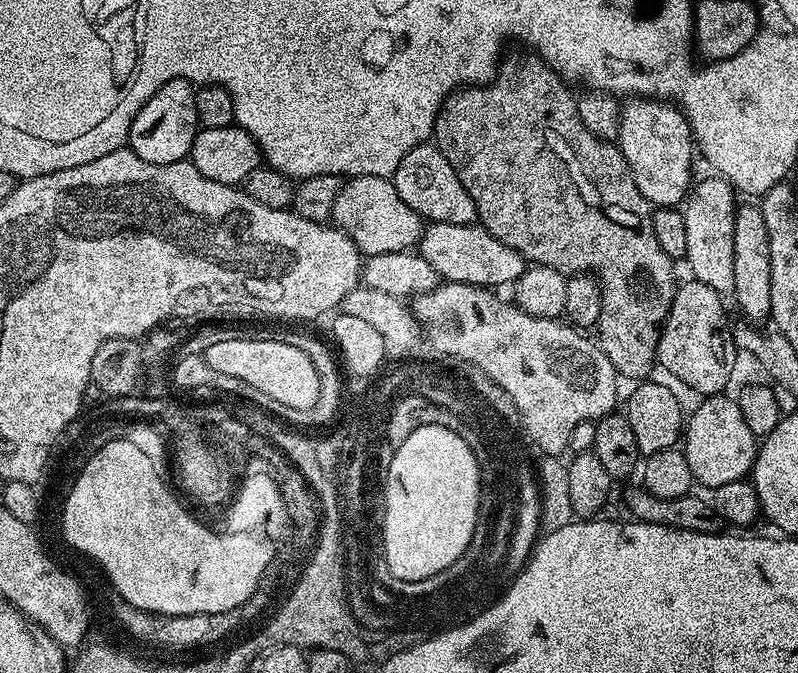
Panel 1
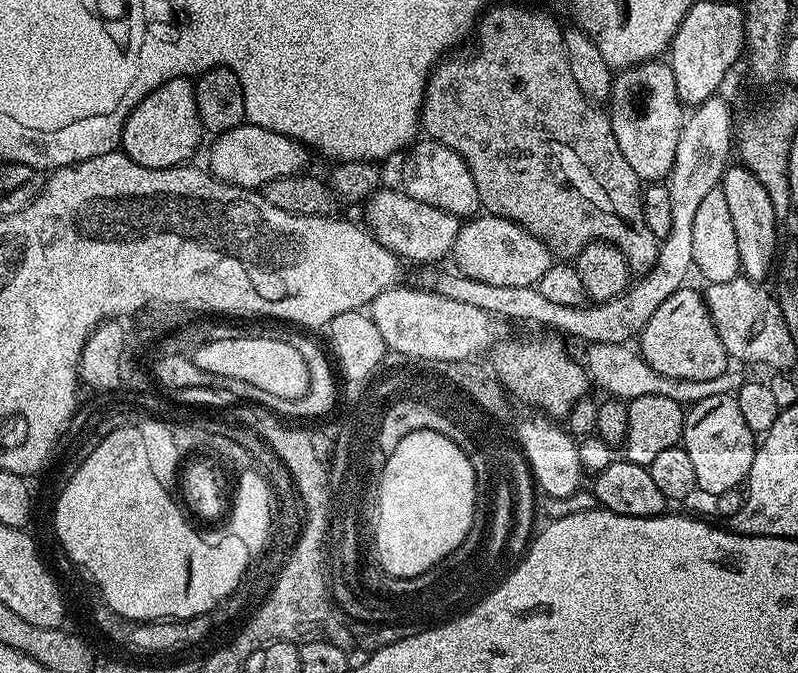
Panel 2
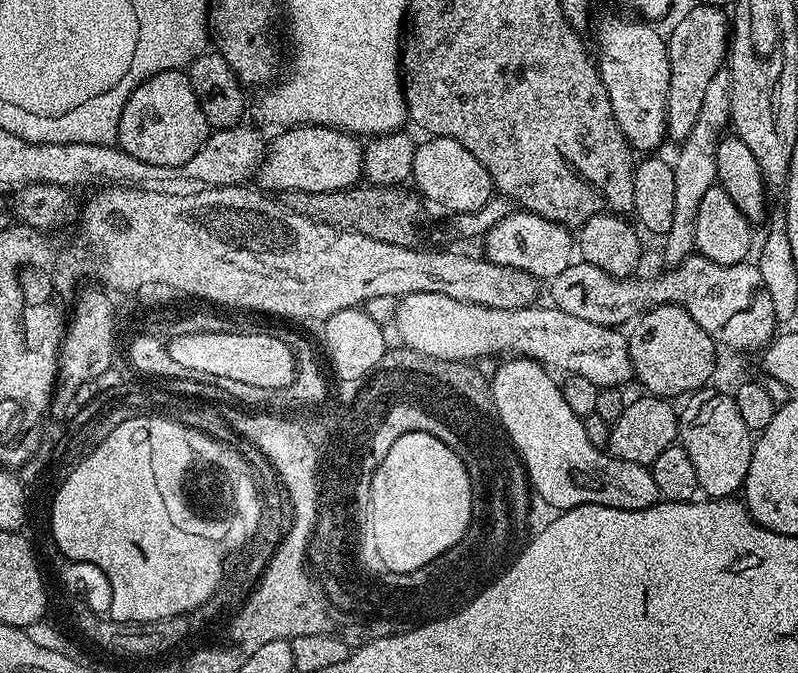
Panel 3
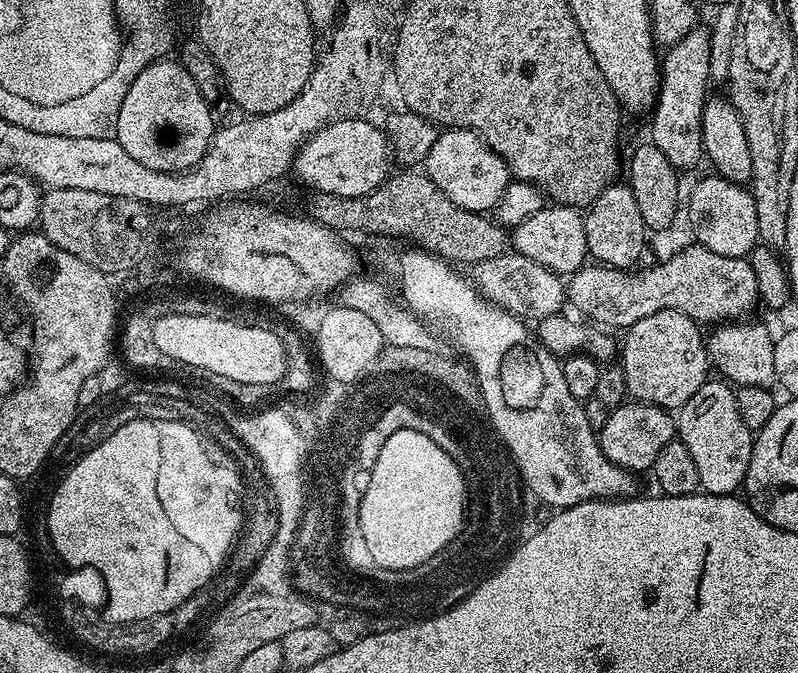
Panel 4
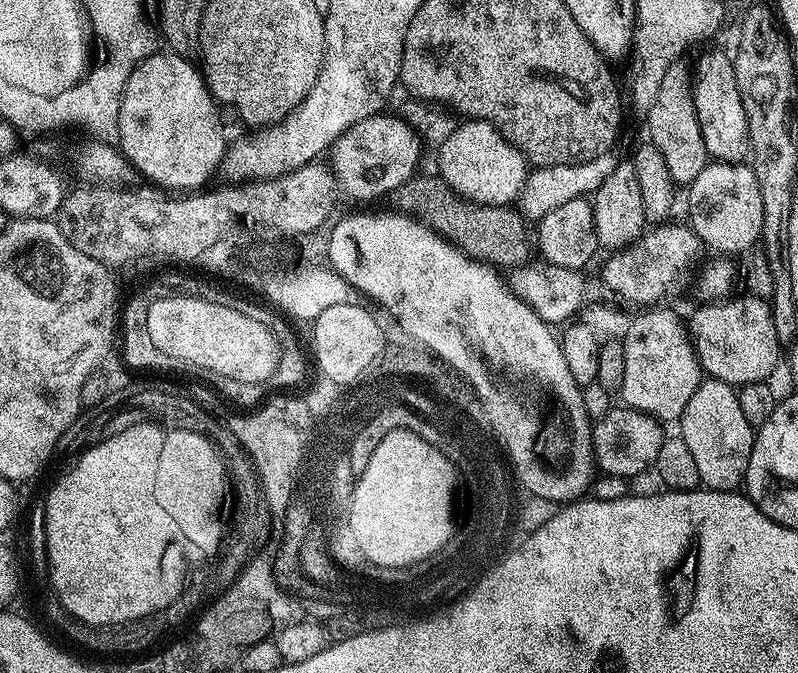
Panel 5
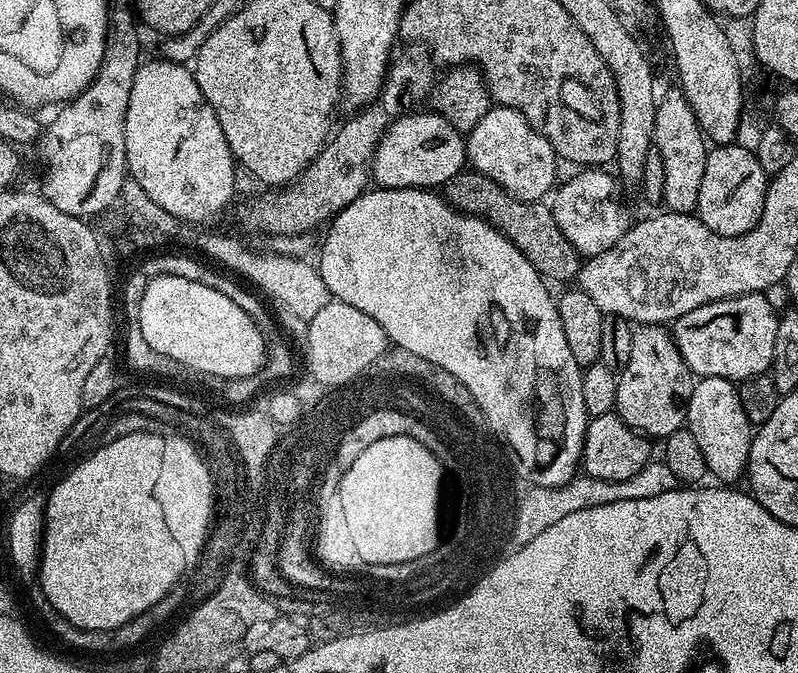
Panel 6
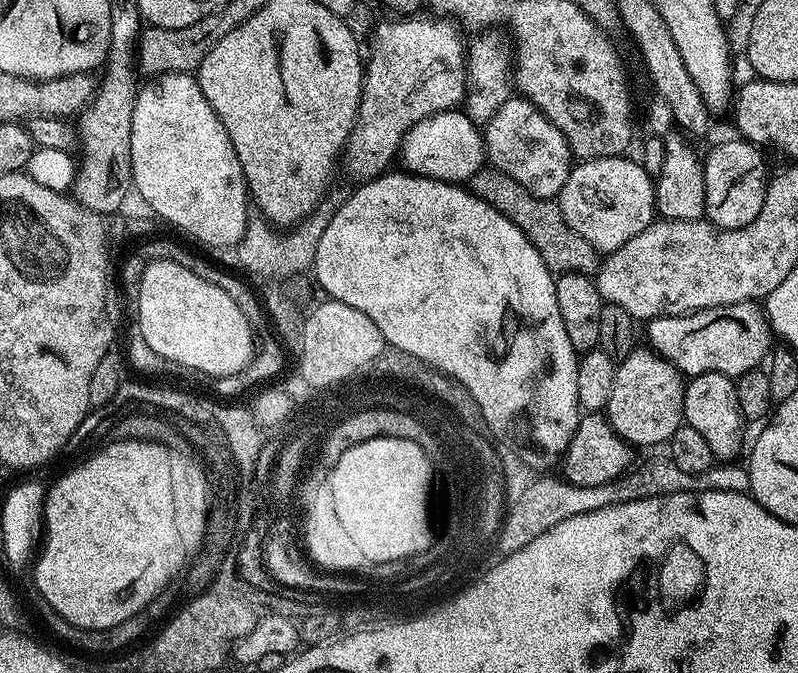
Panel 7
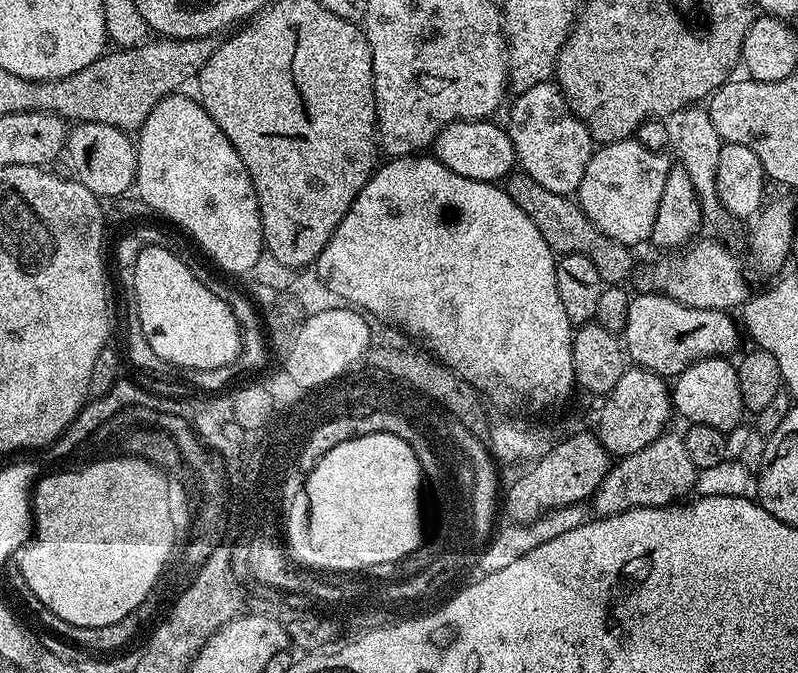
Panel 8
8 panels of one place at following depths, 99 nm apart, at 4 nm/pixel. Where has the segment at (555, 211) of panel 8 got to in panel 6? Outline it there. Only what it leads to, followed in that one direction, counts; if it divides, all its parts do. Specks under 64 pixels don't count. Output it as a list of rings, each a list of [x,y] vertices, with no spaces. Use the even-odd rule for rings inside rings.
[[[465,170],[450,183],[443,185],[442,195],[459,212],[487,220],[502,235],[510,238],[510,242],[514,242],[514,246],[526,254],[526,258],[539,270],[545,281],[572,282],[580,273],[582,257],[574,250],[574,246],[570,246],[570,242],[566,242],[566,234],[558,230],[558,222],[554,222],[554,214],[547,203],[514,198],[506,189],[498,186],[498,182],[475,170]]]

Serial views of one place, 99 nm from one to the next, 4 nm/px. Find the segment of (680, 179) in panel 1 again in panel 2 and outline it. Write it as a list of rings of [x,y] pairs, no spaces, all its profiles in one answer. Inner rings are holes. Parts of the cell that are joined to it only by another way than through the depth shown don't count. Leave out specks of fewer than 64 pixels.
[[[653,58],[645,64],[617,71],[612,81],[611,104],[614,138],[618,138],[618,150],[622,150],[634,174],[638,174],[641,182],[667,181],[686,117],[674,86],[671,63]]]

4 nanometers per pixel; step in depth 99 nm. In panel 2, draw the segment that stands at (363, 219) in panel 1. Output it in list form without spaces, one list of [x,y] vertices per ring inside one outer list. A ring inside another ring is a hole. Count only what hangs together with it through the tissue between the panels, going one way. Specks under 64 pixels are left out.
[[[387,186],[377,188],[363,208],[368,219],[367,227],[374,233],[376,241],[396,256],[405,261],[413,260],[416,264],[436,264],[443,256],[451,257],[452,247],[460,233],[461,217],[426,206],[426,202],[410,198],[407,192],[395,192]]]

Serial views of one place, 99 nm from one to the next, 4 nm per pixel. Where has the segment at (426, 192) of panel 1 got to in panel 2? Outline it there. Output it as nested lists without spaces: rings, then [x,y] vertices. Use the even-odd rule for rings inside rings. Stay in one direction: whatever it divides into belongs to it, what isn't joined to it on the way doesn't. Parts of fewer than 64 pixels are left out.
[[[431,138],[422,140],[413,143],[410,151],[403,157],[405,158],[403,191],[418,202],[426,202],[426,206],[434,206],[438,210],[461,218],[477,215],[481,211],[478,186],[474,186],[474,174],[470,174],[464,159],[450,146],[440,144],[437,140]]]

